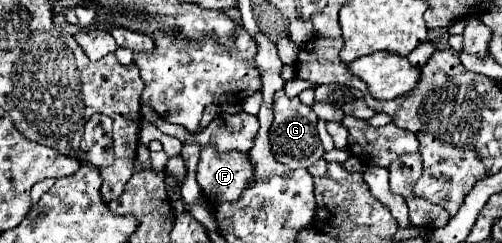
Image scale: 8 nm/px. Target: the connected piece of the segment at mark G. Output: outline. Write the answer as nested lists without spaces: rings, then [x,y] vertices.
[[[278,90],[278,94],[274,96],[274,122],[270,126],[270,144],[278,162],[288,164],[292,168],[310,168],[316,160],[324,156],[316,122],[318,122],[318,116],[310,106],[302,104],[298,96],[288,98],[284,90]]]

